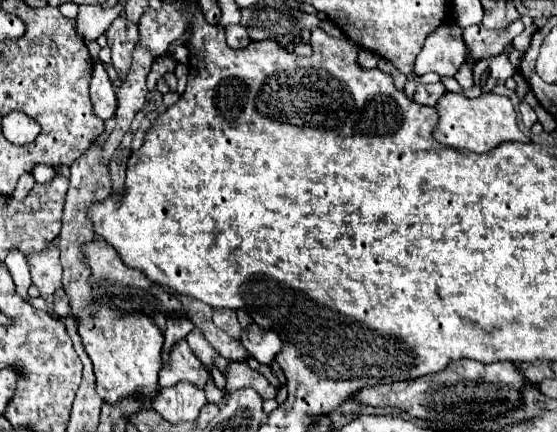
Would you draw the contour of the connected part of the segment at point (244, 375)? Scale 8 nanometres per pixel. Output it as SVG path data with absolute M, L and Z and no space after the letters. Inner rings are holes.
M228 363L226 367L226 393L234 393L242 387L254 387L254 391L258 391L258 395L262 399L274 399L276 397L276 389L266 381L264 375L260 375L258 371L252 371L246 363Z

